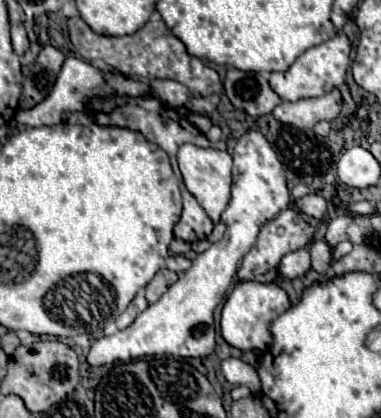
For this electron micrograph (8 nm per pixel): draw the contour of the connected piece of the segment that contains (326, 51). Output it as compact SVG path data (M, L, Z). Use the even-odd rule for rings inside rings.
M340 33L316 47L308 49L306 53L302 53L290 65L290 69L286 69L282 73L272 73L270 87L284 101L300 101L300 99L308 99L308 97L320 97L320 95L328 93L330 89L344 85L348 65L350 65L350 41L344 33Z

